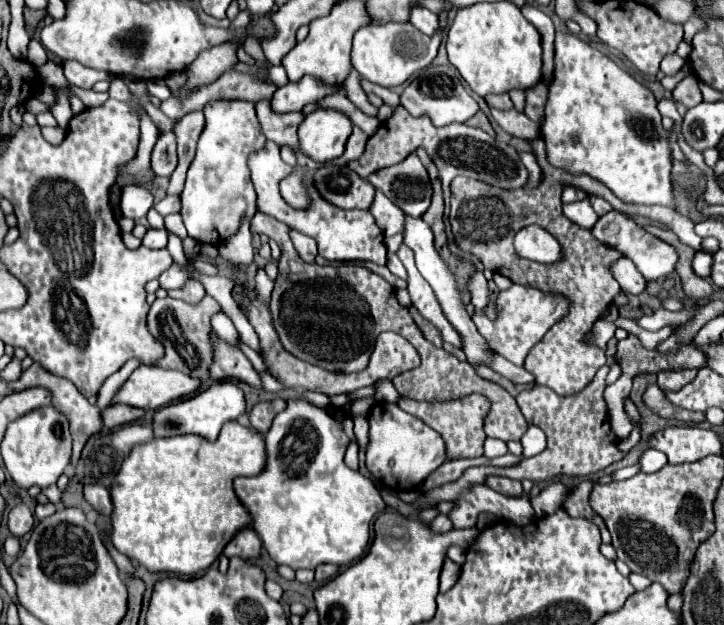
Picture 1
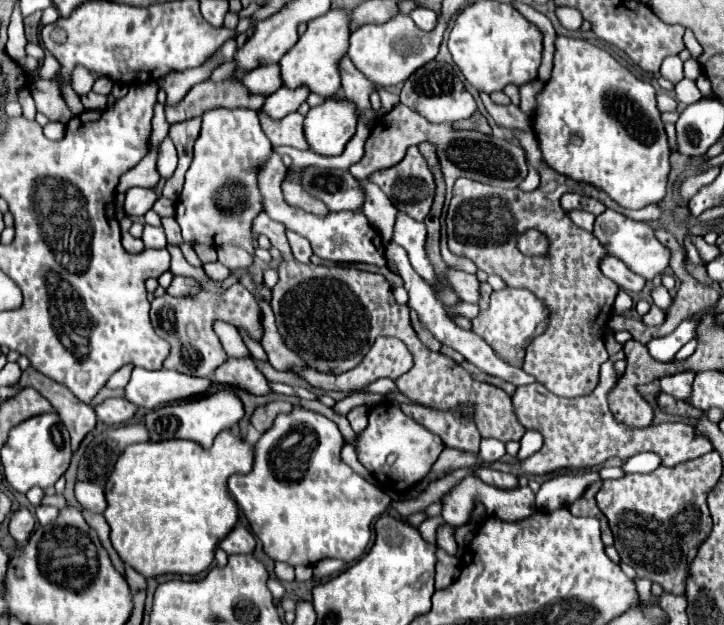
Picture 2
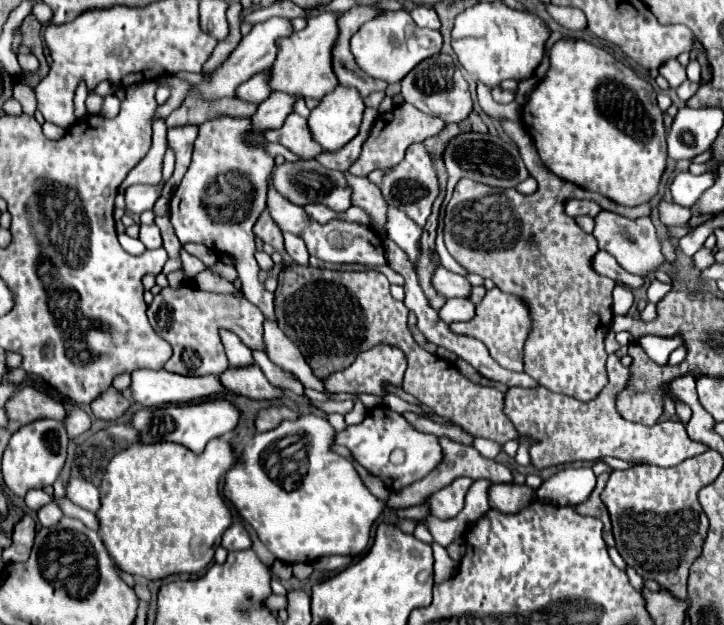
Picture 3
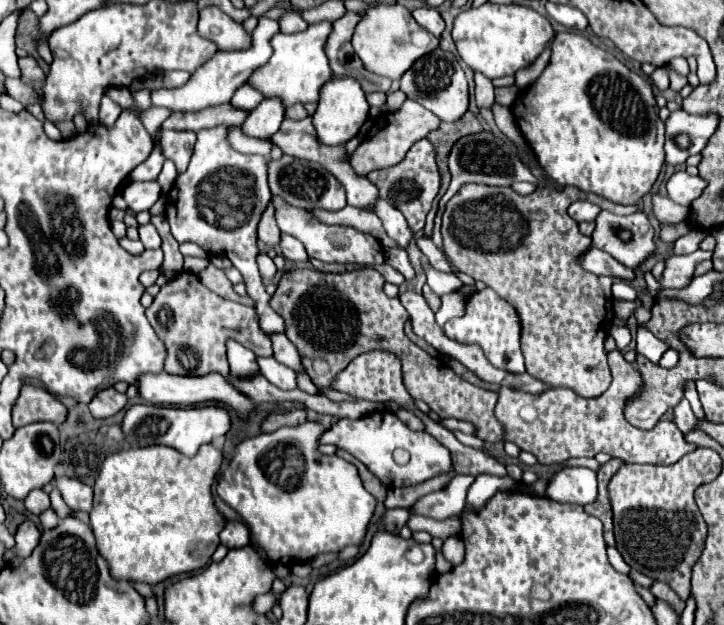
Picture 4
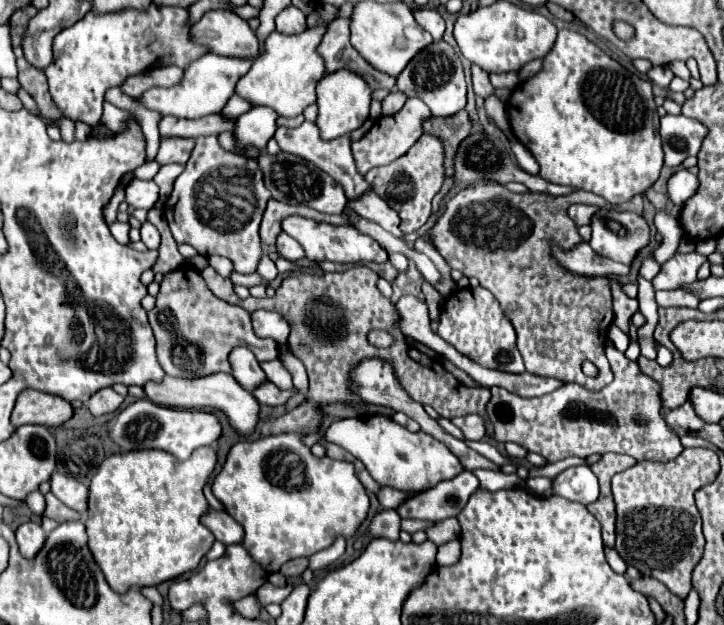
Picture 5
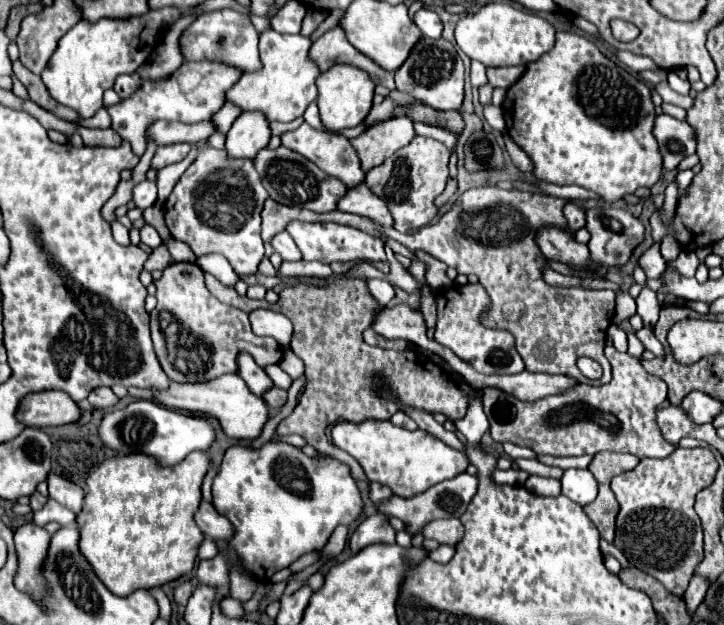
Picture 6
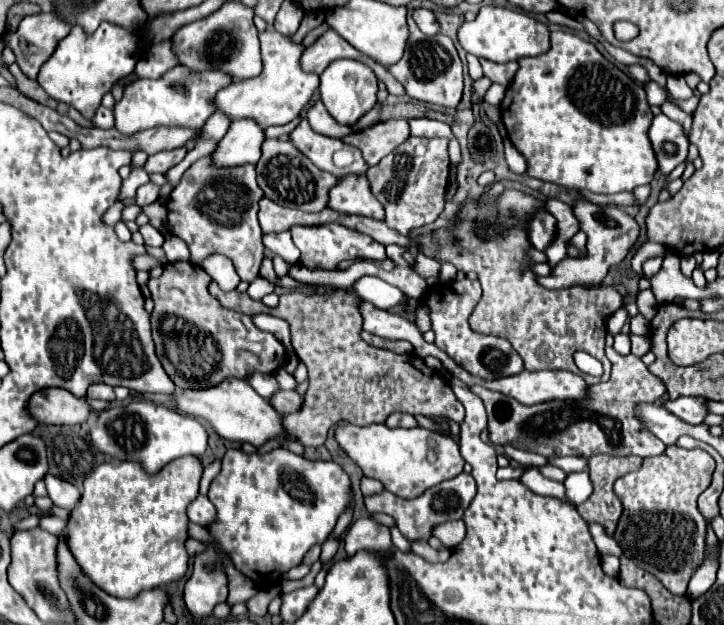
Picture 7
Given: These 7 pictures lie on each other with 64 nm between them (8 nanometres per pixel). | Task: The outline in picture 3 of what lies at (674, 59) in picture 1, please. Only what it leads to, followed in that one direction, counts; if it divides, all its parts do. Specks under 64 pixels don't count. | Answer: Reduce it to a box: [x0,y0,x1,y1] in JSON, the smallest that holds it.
[660,60,686,90]

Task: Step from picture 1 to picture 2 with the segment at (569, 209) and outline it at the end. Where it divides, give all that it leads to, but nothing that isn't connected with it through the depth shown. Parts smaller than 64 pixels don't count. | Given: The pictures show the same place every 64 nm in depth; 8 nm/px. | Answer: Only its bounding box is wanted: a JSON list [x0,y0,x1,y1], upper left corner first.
[568,210,596,232]

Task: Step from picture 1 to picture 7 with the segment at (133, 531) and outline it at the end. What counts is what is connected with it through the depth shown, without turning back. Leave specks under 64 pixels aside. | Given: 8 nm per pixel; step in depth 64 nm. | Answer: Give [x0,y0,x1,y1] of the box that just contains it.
[64,456,202,598]

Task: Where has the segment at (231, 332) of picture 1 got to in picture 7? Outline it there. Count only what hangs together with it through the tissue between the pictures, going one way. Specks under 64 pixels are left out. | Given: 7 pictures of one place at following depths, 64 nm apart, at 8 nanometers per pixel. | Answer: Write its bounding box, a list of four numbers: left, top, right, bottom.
[248,374,278,400]

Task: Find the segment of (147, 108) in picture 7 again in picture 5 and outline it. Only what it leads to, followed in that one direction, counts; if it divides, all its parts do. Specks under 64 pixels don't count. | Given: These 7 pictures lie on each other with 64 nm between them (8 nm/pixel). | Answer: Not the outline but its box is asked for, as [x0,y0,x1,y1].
[102,54,252,134]

